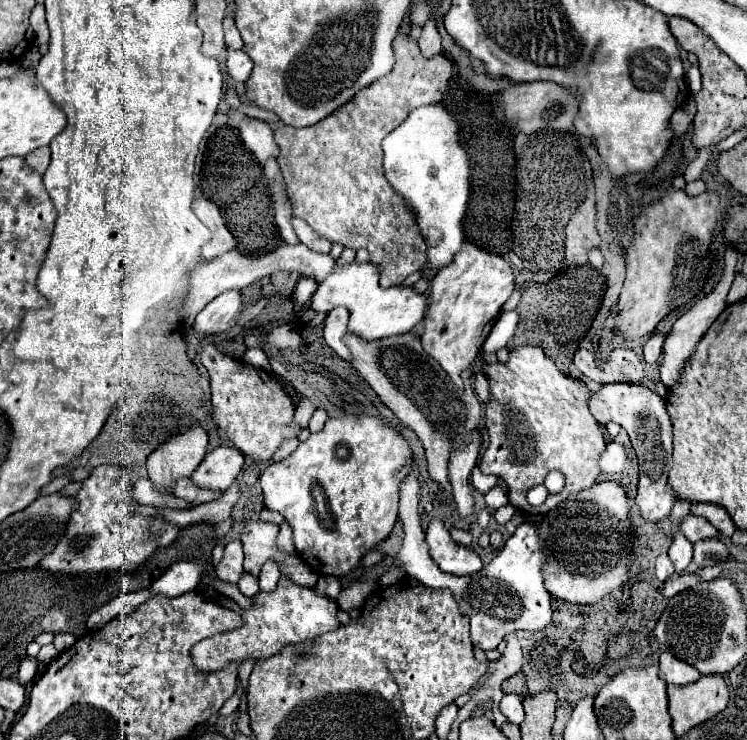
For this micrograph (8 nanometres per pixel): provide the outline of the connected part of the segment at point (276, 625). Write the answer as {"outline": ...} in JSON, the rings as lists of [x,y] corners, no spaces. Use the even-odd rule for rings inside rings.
{"outline":[[[281,575],[275,591],[271,593],[261,591],[255,597],[251,597],[251,607],[241,611],[243,619],[241,627],[229,633],[217,633],[209,639],[203,639],[191,649],[193,665],[201,673],[215,673],[227,667],[227,663],[241,665],[247,659],[259,661],[273,657],[281,653],[281,649],[287,645],[311,645],[319,635],[341,627],[337,611],[339,605],[329,597],[323,597],[309,587],[295,585],[293,581],[289,581],[289,577]]]}

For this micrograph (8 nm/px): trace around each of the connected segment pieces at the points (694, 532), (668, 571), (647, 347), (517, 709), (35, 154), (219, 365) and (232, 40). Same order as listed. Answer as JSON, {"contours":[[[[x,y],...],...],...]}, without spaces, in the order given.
{"contours":[[[[689,515],[689,517],[681,523],[681,531],[685,533],[685,537],[687,537],[691,543],[699,543],[699,541],[703,541],[703,539],[715,539],[715,537],[721,539],[719,531],[717,531],[711,523],[707,523],[705,519],[695,517],[695,515]]],[[[661,553],[657,557],[657,563],[655,563],[655,575],[661,583],[665,583],[669,577],[673,577],[673,565],[671,565],[671,559],[667,557],[667,553]]],[[[651,335],[651,339],[643,345],[643,357],[649,365],[655,365],[659,361],[659,355],[661,355],[661,349],[663,349],[663,341],[665,341],[665,335]]],[[[503,695],[499,709],[507,717],[507,721],[511,721],[511,723],[521,723],[525,717],[519,695]]],[[[39,147],[35,151],[31,151],[29,155],[25,155],[25,161],[29,167],[37,169],[37,173],[45,173],[45,169],[49,167],[49,147]]],[[[207,345],[203,349],[201,361],[211,375],[211,417],[215,425],[227,433],[237,449],[253,459],[269,461],[283,439],[297,435],[293,425],[295,407],[273,373],[257,371],[243,361],[235,361],[223,355],[215,345]]],[[[225,17],[223,19],[223,29],[225,29],[225,43],[227,43],[227,49],[241,49],[243,47],[243,41],[241,41],[241,35],[235,27],[235,21],[233,17]]]]}

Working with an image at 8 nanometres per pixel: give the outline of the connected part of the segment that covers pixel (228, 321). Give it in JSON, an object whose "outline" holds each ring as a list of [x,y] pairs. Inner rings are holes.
{"outline":[[[227,291],[219,297],[215,297],[199,315],[195,321],[195,331],[201,337],[227,333],[231,331],[241,315],[241,293],[239,291]]]}

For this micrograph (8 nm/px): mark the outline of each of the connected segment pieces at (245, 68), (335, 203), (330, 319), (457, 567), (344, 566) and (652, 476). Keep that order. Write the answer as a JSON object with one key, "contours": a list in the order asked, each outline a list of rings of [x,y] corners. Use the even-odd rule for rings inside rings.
{"contours":[[[[229,51],[227,73],[231,79],[245,83],[249,79],[251,71],[253,71],[253,61],[243,51]]],[[[397,35],[393,41],[393,50],[393,71],[383,79],[375,81],[371,87],[363,89],[351,103],[345,103],[341,109],[333,111],[331,117],[325,117],[317,125],[303,129],[281,125],[275,131],[275,141],[279,145],[277,163],[285,179],[285,189],[293,205],[293,215],[305,219],[311,229],[329,243],[341,243],[343,247],[351,247],[353,251],[367,249],[371,261],[381,267],[383,287],[401,285],[405,277],[419,271],[427,263],[427,245],[423,243],[423,237],[415,225],[413,213],[405,207],[403,199],[389,187],[385,179],[381,139],[391,133],[401,121],[405,121],[405,117],[413,109],[421,105],[439,103],[453,75],[453,63],[447,57],[439,53],[431,59],[423,59],[419,53],[418,42],[412,40],[409,35]]],[[[335,307],[333,311],[327,313],[327,319],[325,319],[325,327],[323,327],[323,337],[325,341],[329,343],[331,349],[335,349],[335,353],[349,361],[349,351],[347,347],[343,345],[343,335],[347,333],[347,323],[349,323],[349,313],[347,309],[343,307]]],[[[433,519],[429,523],[427,543],[429,543],[429,553],[431,553],[433,561],[445,573],[471,575],[483,567],[481,557],[473,549],[455,543],[439,519]]],[[[369,415],[329,417],[323,431],[311,433],[287,459],[269,465],[261,473],[265,507],[279,511],[293,529],[293,541],[301,559],[319,575],[345,577],[361,563],[363,555],[385,541],[399,513],[399,487],[411,469],[413,451],[407,439],[393,427]]],[[[609,383],[603,385],[595,395],[591,395],[589,409],[599,423],[615,421],[627,429],[631,443],[635,447],[639,459],[639,487],[635,503],[641,511],[641,517],[647,523],[661,523],[671,515],[673,509],[673,495],[667,485],[667,473],[671,469],[671,443],[673,443],[673,427],[665,409],[665,401],[643,385],[633,383]]]]}

